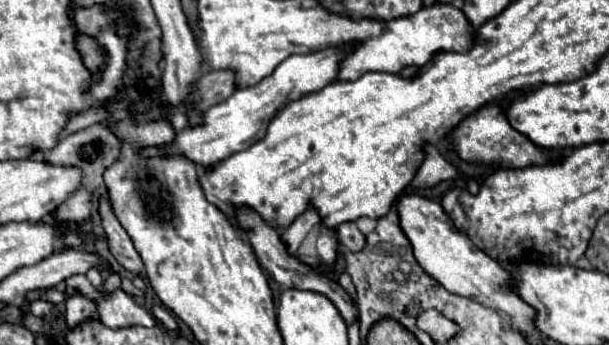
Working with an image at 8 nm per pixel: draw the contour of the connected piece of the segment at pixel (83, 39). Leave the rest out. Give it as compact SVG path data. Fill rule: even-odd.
M79 36L79 38L77 38L77 48L79 48L79 52L81 52L81 56L83 56L83 62L85 62L85 66L87 66L89 70L97 72L97 70L103 68L105 56L103 56L99 44L97 44L93 38L89 38L89 36Z

